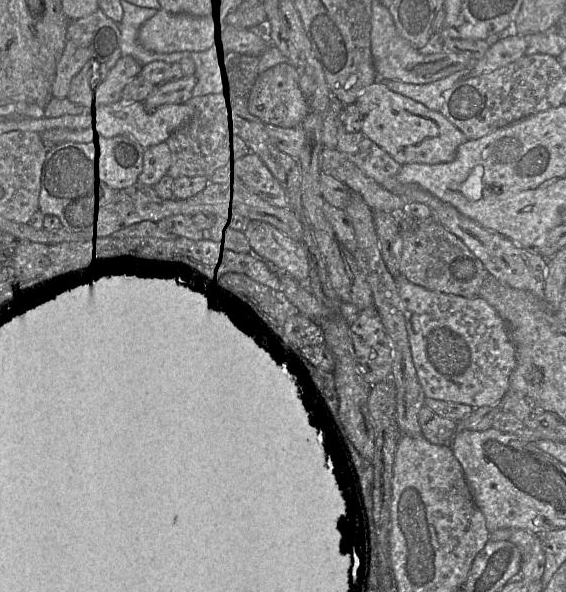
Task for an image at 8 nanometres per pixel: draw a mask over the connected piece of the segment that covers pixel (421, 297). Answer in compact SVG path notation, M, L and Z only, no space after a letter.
M402 274L397 276L395 279L402 302L402 310L405 316L412 359L425 396L436 400L469 405L473 409L494 405L499 402L509 389L510 376L516 368L517 361L516 349L512 342L507 326L504 320L495 311L495 309L482 297L464 298L461 296L429 290L423 286L410 282Z

